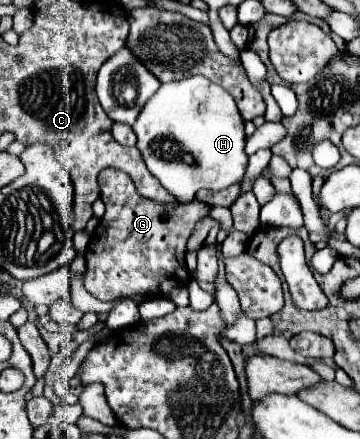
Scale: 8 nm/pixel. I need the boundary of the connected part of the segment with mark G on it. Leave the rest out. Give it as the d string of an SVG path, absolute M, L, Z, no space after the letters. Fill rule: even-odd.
M107 168L99 174L99 190L107 212L95 228L85 252L85 290L103 302L113 302L119 296L133 294L161 298L173 288L185 286L189 282L189 270L185 266L187 238L195 222L209 214L209 206L197 200L189 204L177 202L167 206L167 218L163 218L163 206L139 196L131 178L115 168Z

